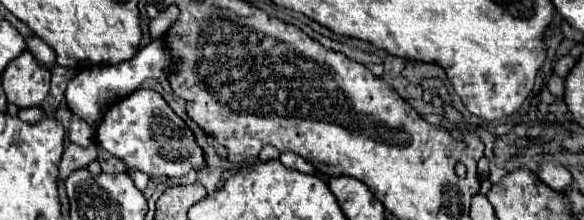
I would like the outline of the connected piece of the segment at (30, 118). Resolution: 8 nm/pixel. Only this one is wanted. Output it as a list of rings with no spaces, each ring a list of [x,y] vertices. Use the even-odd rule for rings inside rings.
[[[26,108],[26,110],[18,112],[18,118],[26,124],[38,124],[44,120],[44,112],[40,108]]]

